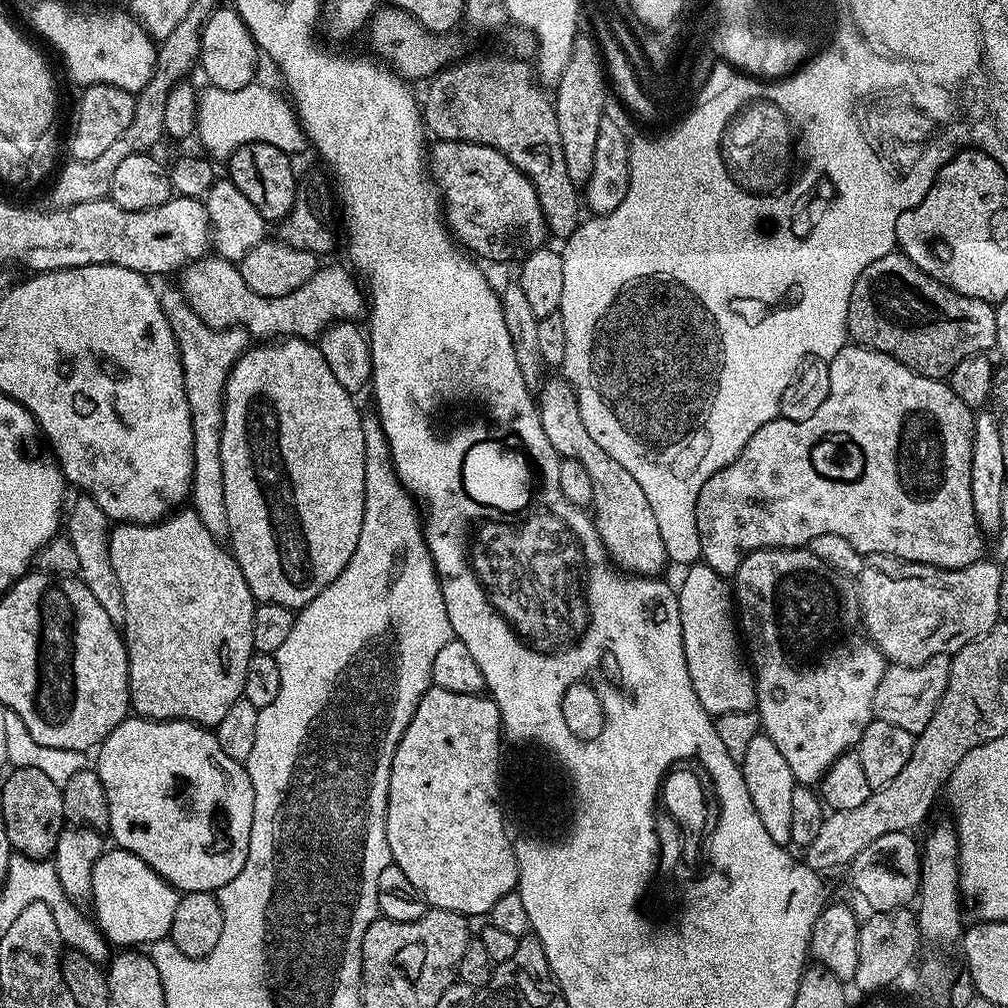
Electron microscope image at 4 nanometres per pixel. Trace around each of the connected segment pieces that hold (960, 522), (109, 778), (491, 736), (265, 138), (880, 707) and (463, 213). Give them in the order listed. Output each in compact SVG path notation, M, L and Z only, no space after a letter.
M855 342L849 343L842 350L838 350L838 354L834 354L834 358L828 361L828 373L830 374L830 390L826 394L826 402L822 402L822 406L818 406L818 410L814 410L814 414L810 414L810 418L806 418L805 420L777 418L766 422L750 438L750 442L746 442L746 446L740 451L738 458L734 458L734 462L727 464L725 468L719 468L702 486L702 490L698 494L698 502L696 503L696 533L700 539L700 554L703 563L709 564L718 575L725 578L732 578L735 577L741 562L754 550L758 550L759 548L803 548L811 545L812 540L818 538L818 534L838 534L838 538L846 538L846 542L850 542L850 546L854 546L854 550L858 550L861 554L867 554L868 556L896 556L898 559L910 564L933 564L936 568L965 568L981 559L985 555L984 540L986 540L986 536L985 533L980 531L980 523L974 514L974 502L970 498L973 409L968 408L966 402L962 402L962 398L958 398L958 394L954 394L951 383L945 382L943 379L935 376L919 376L917 372L910 371L907 366L898 363L894 358L890 358L881 352L872 352L868 348L861 348Z
M125 718L108 737L99 745L95 753L96 764L94 770L100 776L102 786L106 790L108 803L107 831L119 847L126 849L130 854L142 858L146 866L154 869L166 883L172 885L177 892L211 892L219 893L220 887L226 880L238 875L238 870L246 862L246 854L250 846L250 830L254 822L254 786L250 782L247 767L241 761L230 758L226 750L218 742L215 731L199 724L191 724L189 720L145 720L143 718Z
M435 686L429 687L422 694L414 714L410 718L410 724L402 734L398 746L394 750L394 762L390 766L390 786L388 787L388 805L386 806L386 842L390 846L392 863L396 864L406 878L410 878L414 890L420 892L425 905L442 910L457 912L459 916L473 918L483 917L502 898L502 894L513 891L516 888L518 878L518 864L510 834L504 829L504 816L500 813L501 805L494 798L494 777L496 768L502 761L502 735L501 718L498 706L492 708L492 700L484 694L455 692L454 690L442 690Z
M260 82L242 86L242 90L222 90L211 86L205 89L198 96L194 132L197 137L200 135L200 144L209 157L224 162L235 148L254 142L266 142L283 149L289 147L288 135L297 131L297 121L289 105L285 101L284 105L270 89L263 88Z
M935 656L918 666L892 664L885 667L882 682L878 682L878 690L874 693L873 717L891 722L893 726L902 726L902 730L910 730L913 734L926 730L926 722L930 722L936 703L948 685L951 665L948 656Z
M436 140L433 145L433 148L431 145L430 151L427 153L426 164L430 169L431 179L434 181L435 187L438 189L438 195L442 201L442 212L446 217L446 223L450 229L451 235L455 237L455 239L459 241L469 253L477 252L477 254L472 254L475 254L477 257L485 256L488 260L508 260L511 256L517 256L517 258L520 258L529 252L536 252L540 248L545 247L546 240L544 240L544 236L546 237L546 225L544 222L544 215L540 209L538 194L524 173L515 168L515 166L511 164L510 161L507 160L498 150L494 150L490 146L467 144L465 140Z

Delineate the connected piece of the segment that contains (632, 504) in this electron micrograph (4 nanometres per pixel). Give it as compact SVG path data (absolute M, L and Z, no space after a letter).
M563 375L552 376L540 388L538 407L542 430L546 430L546 438L550 438L550 446L561 458L574 458L586 466L592 483L591 515L596 521L598 534L608 547L612 563L625 573L634 576L659 577L664 563L670 560L666 550L666 542L662 542L662 533L658 530L658 521L654 518L654 510L650 510L650 502L646 498L642 486L638 486L634 474L626 470L626 466L614 462L590 433L582 422L578 410L576 392Z

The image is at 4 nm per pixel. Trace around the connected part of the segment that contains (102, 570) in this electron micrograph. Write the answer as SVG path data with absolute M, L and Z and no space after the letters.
M83 494L77 495L73 502L72 509L66 512L66 535L68 541L74 546L78 553L78 578L98 598L98 606L106 610L110 616L110 622L116 625L123 625L126 618L126 606L122 602L122 586L118 586L118 574L114 574L114 566L110 566L110 546L108 545L108 533L110 521L108 515L94 502L94 498Z

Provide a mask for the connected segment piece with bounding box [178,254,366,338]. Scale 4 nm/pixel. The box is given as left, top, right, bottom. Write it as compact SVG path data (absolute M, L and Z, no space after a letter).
M215 254L184 265L178 279L180 293L184 295L194 314L202 318L202 322L206 322L211 328L239 326L252 338L316 338L323 333L329 322L355 321L355 316L359 312L361 315L366 308L361 289L359 292L336 264L329 268L317 267L310 282L298 286L298 290L290 294L282 294L282 298L266 298L254 294L246 286L246 282L242 282L239 267L233 261L221 260Z

